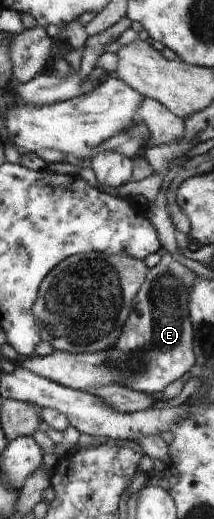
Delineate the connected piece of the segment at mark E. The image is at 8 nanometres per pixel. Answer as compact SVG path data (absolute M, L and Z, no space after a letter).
M169 252L148 270L147 279L136 296L132 314L111 350L95 354L67 354L54 351L43 357L29 357L16 363L19 368L47 378L56 384L80 391L94 392L100 385L117 383L129 389L155 394L181 379L195 364L193 326L189 320L189 290L197 282L195 274L182 266Z

